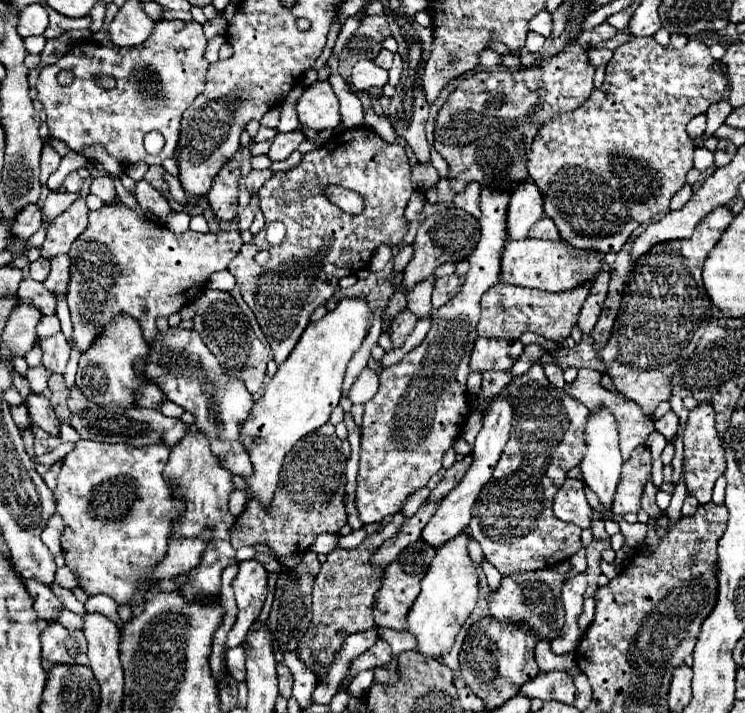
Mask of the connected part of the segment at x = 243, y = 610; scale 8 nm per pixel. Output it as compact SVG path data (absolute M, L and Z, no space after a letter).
M246 560L238 564L238 574L232 582L232 588L234 588L240 612L238 612L234 628L228 632L226 650L241 645L243 638L250 630L250 624L260 614L268 594L266 578L268 578L268 572L256 560Z

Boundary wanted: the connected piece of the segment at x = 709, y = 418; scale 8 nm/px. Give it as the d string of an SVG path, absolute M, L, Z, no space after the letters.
M702 402L688 416L688 424L684 430L684 464L686 464L686 488L692 492L700 504L710 502L712 488L716 478L724 472L724 446L714 430L714 408L708 402Z

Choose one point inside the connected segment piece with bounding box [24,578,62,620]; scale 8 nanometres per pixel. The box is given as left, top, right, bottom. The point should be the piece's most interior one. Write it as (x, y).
(46, 605)

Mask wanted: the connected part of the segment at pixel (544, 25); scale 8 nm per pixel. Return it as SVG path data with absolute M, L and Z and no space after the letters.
M542 10L540 14L536 14L532 20L530 20L530 24L528 24L528 28L532 30L532 32L538 32L538 34L542 34L542 36L550 36L550 32L552 32L552 22L554 22L554 18L552 18L552 12L548 12L548 10Z

